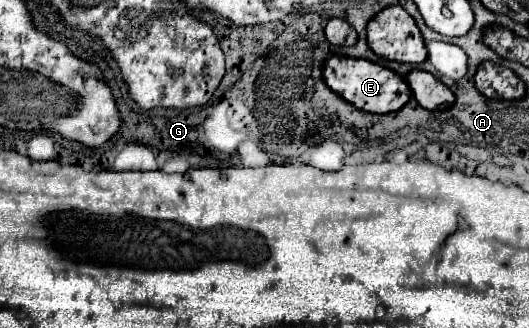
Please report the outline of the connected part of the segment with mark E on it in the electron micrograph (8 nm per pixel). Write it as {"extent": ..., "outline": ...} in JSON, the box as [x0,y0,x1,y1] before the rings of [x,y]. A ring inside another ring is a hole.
{"extent":[322,56,410,114],"outline":[[[330,56],[328,60],[324,60],[322,78],[332,92],[340,94],[344,100],[348,100],[350,104],[364,112],[388,114],[400,110],[410,100],[410,88],[406,88],[406,80],[400,74],[364,58]]]}

